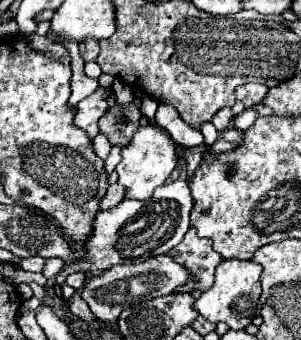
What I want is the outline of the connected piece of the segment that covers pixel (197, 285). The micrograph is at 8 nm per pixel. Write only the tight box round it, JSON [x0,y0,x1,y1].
[170,228,222,292]

